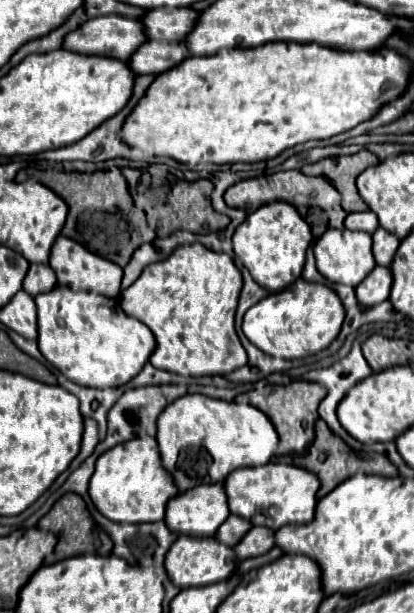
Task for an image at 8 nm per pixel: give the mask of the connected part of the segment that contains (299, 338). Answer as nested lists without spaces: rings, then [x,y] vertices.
[[[297,278],[285,290],[269,294],[245,312],[243,334],[269,356],[295,360],[325,350],[337,338],[343,318],[345,310],[333,288]]]

